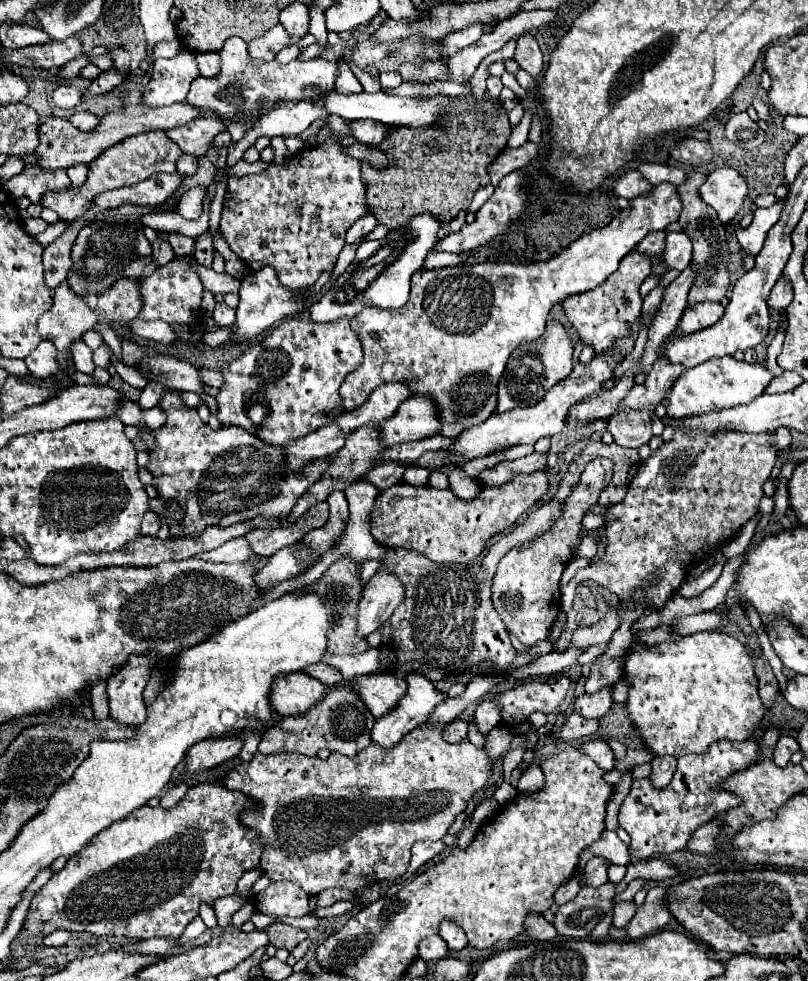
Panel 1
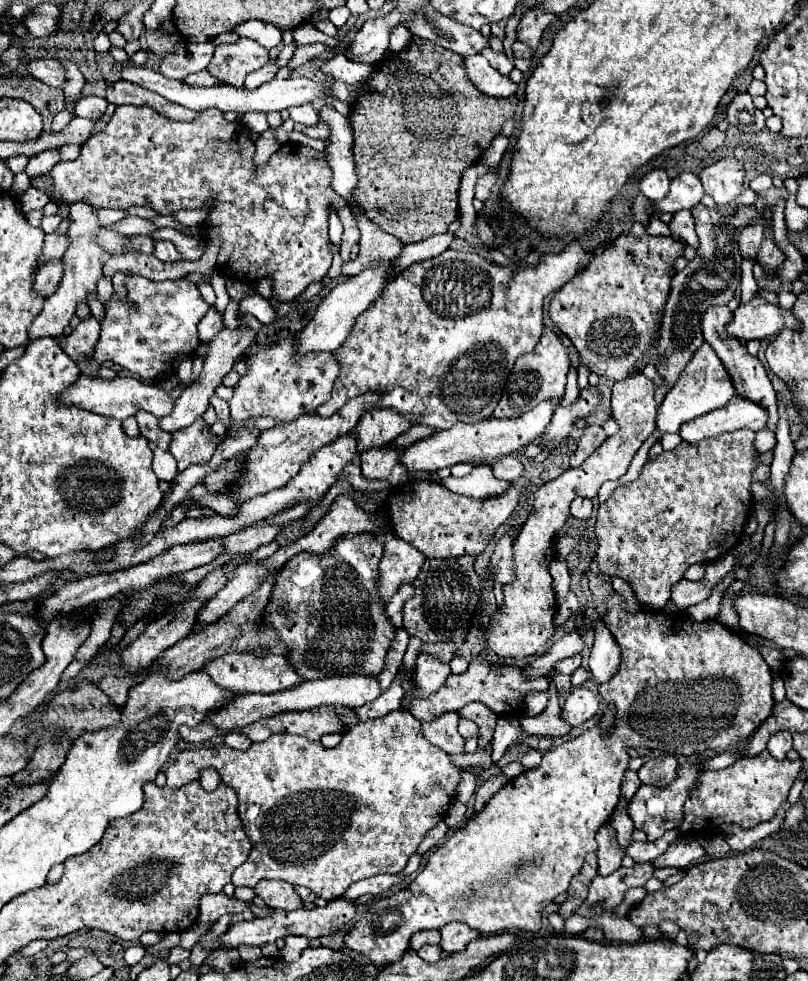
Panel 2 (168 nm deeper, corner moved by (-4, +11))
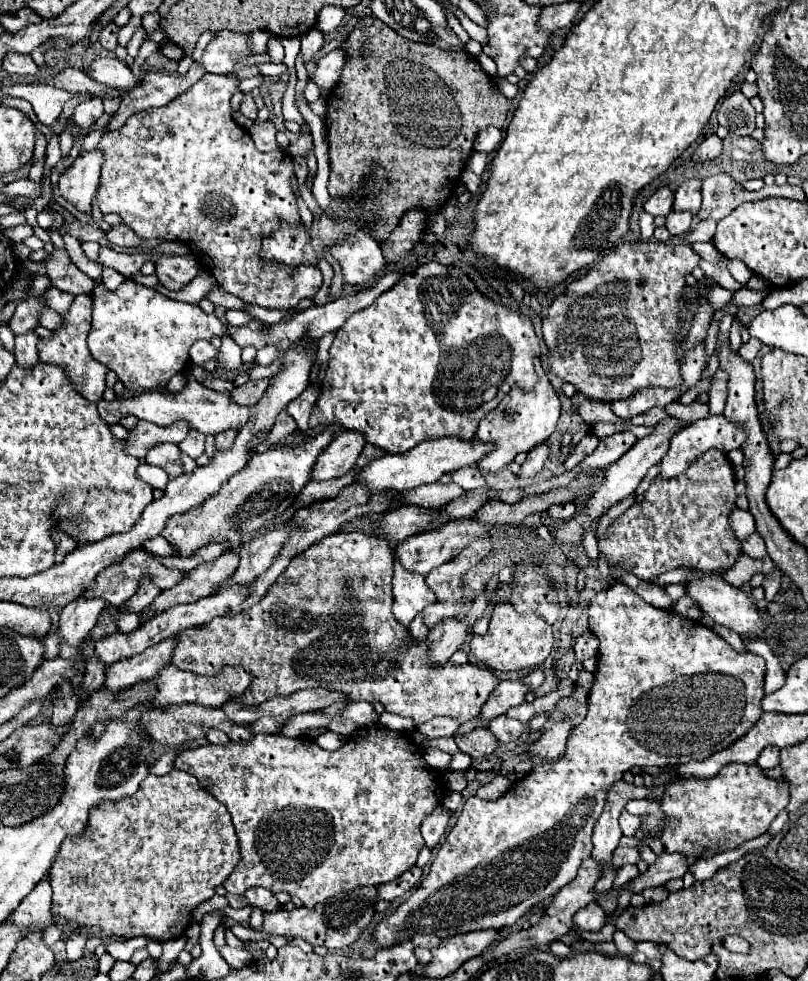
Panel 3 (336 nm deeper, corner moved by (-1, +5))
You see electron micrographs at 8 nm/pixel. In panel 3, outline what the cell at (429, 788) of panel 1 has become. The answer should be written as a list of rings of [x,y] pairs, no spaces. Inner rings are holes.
[[[382,725],[358,729],[350,739],[346,739],[346,743],[340,749],[336,749],[332,753],[320,749],[318,743],[312,741],[312,737],[290,739],[284,735],[260,733],[260,735],[254,735],[254,739],[250,739],[246,745],[230,741],[228,745],[204,745],[204,747],[196,747],[196,749],[186,749],[176,757],[174,767],[194,775],[200,781],[200,785],[204,785],[204,789],[212,797],[216,797],[232,815],[238,843],[240,843],[240,863],[234,867],[230,877],[222,883],[224,889],[228,893],[238,893],[238,895],[244,895],[244,891],[248,887],[266,887],[272,893],[286,891],[290,895],[296,895],[304,903],[304,907],[308,907],[308,909],[312,909],[316,903],[324,903],[326,899],[330,899],[342,891],[350,891],[350,889],[360,887],[360,885],[388,883],[388,881],[396,879],[398,875],[402,875],[404,871],[408,871],[416,863],[416,857],[418,857],[420,849],[424,847],[424,839],[420,837],[420,823],[426,815],[432,813],[432,809],[442,799],[440,779],[426,765],[426,761],[422,757],[422,749],[416,747],[416,743],[408,735],[404,735],[402,731],[392,731],[392,729],[386,729]]]

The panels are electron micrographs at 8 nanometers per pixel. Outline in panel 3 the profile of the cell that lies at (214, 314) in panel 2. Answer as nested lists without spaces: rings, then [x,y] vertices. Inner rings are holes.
[[[198,341],[190,349],[190,361],[192,361],[192,365],[198,365],[198,367],[202,367],[214,355],[216,355],[216,349],[210,345],[210,341]]]

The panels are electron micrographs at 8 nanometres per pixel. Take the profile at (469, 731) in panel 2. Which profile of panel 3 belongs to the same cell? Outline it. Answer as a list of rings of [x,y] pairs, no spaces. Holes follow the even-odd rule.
[[[478,727],[466,735],[456,735],[454,741],[460,747],[460,751],[468,753],[474,759],[486,757],[498,747],[498,739],[486,727]]]

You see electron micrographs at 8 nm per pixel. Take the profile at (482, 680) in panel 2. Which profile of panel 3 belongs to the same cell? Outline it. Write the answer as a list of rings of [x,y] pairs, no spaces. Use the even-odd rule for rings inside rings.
[[[360,531],[328,535],[326,539],[320,539],[318,543],[314,543],[308,549],[304,549],[302,553],[298,553],[298,557],[294,557],[290,561],[290,565],[286,567],[286,571],[276,579],[274,587],[270,587],[270,591],[266,593],[266,599],[262,599],[262,603],[256,603],[256,607],[248,607],[234,617],[216,617],[202,627],[192,627],[192,629],[178,631],[176,633],[178,643],[174,647],[174,653],[172,653],[170,661],[172,661],[172,665],[176,665],[182,671],[190,671],[190,673],[204,675],[204,677],[214,677],[226,665],[240,665],[244,671],[248,671],[252,675],[250,687],[244,691],[242,697],[236,699],[236,701],[246,703],[246,705],[260,705],[262,701],[268,701],[272,697],[278,697],[278,695],[286,697],[286,695],[292,695],[296,691],[302,691],[302,689],[312,689],[312,687],[324,687],[326,689],[328,687],[332,691],[340,691],[340,693],[348,695],[350,701],[368,701],[368,703],[380,701],[386,707],[388,713],[410,717],[410,719],[414,719],[416,725],[426,723],[432,717],[454,717],[458,723],[466,723],[480,713],[488,695],[496,689],[498,677],[490,669],[482,669],[482,667],[476,667],[472,663],[466,663],[466,665],[456,665],[452,661],[446,661],[442,665],[432,663],[432,659],[428,657],[428,641],[416,641],[410,635],[410,631],[400,621],[394,619],[394,613],[392,613],[392,601],[394,601],[394,597],[392,597],[392,563],[394,563],[394,557],[392,557],[392,549],[386,543],[386,539],[366,535],[366,533],[360,533]]]

